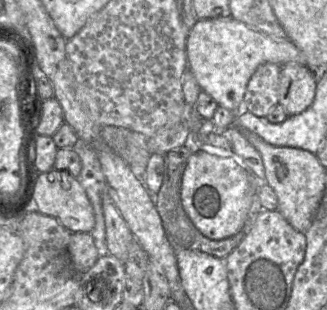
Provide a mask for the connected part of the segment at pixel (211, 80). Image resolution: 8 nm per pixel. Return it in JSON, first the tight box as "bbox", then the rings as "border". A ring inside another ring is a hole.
{"bbox":[186,17,305,115],"border":[[[230,17],[200,19],[190,30],[186,41],[188,69],[195,76],[202,91],[209,94],[219,106],[235,115],[243,110],[247,84],[257,67],[274,63],[305,65],[304,54],[288,38],[274,39]]]}

